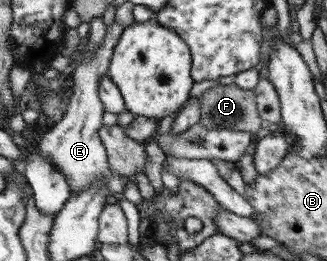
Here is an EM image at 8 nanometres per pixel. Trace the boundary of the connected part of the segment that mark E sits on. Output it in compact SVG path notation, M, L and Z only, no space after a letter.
M114 20L112 26L108 28L106 36L104 36L104 42L93 53L89 53L87 57L77 57L74 60L76 69L73 73L73 95L68 104L68 112L65 113L65 117L59 123L53 124L52 129L45 133L38 145L38 149L44 156L48 156L62 172L66 172L66 178L68 178L73 192L72 195L77 195L83 189L87 189L90 184L94 184L92 181L96 178L106 182L104 186L109 189L109 196L121 194L128 185L128 179L124 176L112 175L108 155L106 155L106 147L104 147L100 136L106 110L99 97L99 88L103 78L109 75L115 47L124 30L124 24Z

